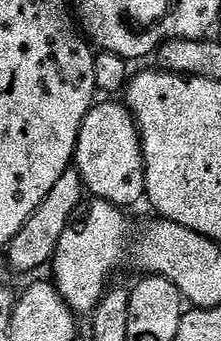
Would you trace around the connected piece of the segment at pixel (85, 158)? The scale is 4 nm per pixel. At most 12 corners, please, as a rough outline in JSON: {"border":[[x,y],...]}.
{"border":[[95,103],[72,164],[91,197],[143,203],[142,135],[125,103]]}

